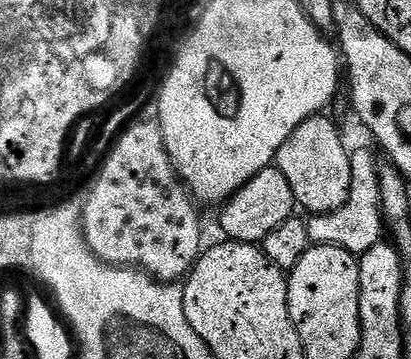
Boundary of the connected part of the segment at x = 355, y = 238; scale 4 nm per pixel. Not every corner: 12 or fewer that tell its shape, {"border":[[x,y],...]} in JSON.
{"border":[[366,147],[349,154],[351,197],[311,216],[317,246],[354,256],[384,235],[377,159]]}

